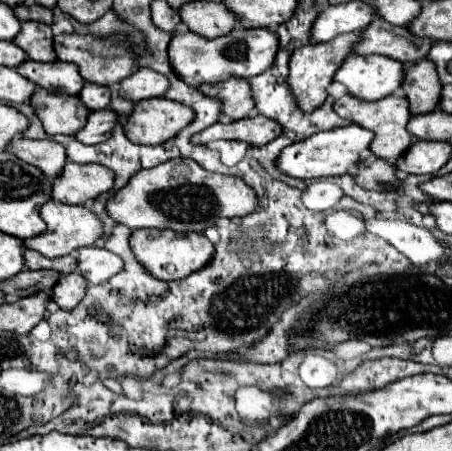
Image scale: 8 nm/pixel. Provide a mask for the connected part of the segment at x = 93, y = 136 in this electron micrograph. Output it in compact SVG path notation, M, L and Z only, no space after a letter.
M110 108L92 112L90 118L88 118L88 122L86 122L86 126L76 134L76 138L82 144L100 144L100 142L106 142L118 122L120 122L120 114L114 112L114 110L110 110Z

